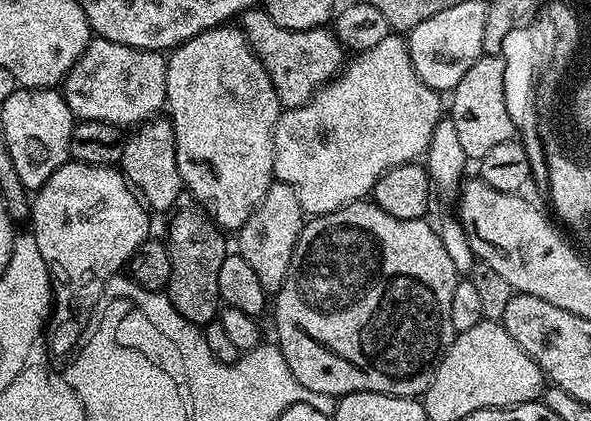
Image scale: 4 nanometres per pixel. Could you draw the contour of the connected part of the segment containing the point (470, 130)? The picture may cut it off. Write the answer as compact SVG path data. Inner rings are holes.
M483 54L452 89L454 101L451 104L449 101L448 116L456 126L456 135L460 137L460 146L464 146L464 154L471 161L479 162L496 146L515 139L516 131L504 100L505 64L502 56Z

